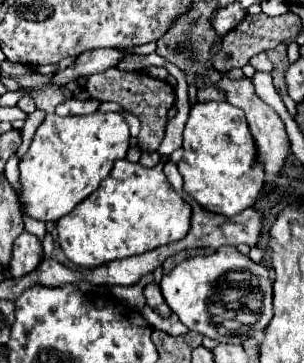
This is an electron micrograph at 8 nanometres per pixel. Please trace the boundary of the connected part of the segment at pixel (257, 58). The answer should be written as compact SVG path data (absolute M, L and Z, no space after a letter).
M258 53L258 55L254 55L252 59L250 59L250 65L256 69L256 71L272 71L272 63L270 63L270 59L266 57L266 53Z

